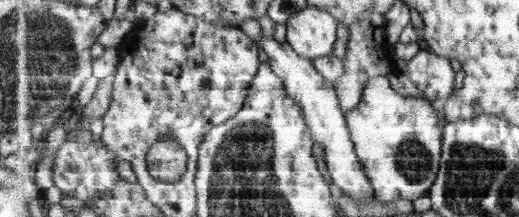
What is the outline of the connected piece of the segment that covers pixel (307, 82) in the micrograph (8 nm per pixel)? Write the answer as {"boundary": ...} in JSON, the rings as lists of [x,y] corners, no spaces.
{"boundary":[[[262,35],[257,44],[267,54],[268,63],[277,76],[285,81],[285,89],[288,90],[289,96],[303,107],[305,121],[311,129],[312,138],[324,149],[325,166],[333,182],[352,200],[373,200],[375,198],[373,184],[369,174],[365,174],[365,168],[357,156],[346,114],[341,108],[337,90],[334,88],[334,80],[326,79],[315,68],[311,59],[301,57],[286,41],[279,44],[277,40]]]}

